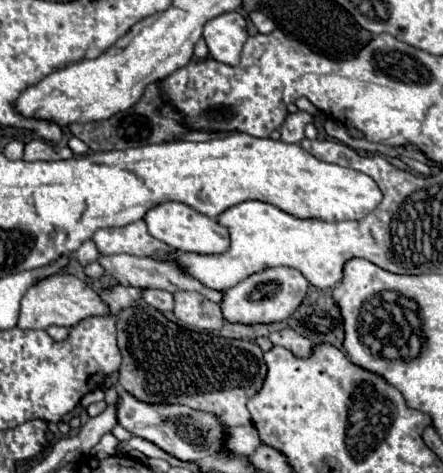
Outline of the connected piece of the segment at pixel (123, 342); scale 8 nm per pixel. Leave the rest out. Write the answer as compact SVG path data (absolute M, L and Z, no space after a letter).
M148 304L122 310L116 320L116 330L118 348L122 352L118 372L124 390L136 394L136 398L144 398L144 402L176 402L212 412L220 416L228 428L252 422L250 412L246 412L248 394L244 388L250 388L250 396L254 396L266 378L264 352L258 344L182 328Z

